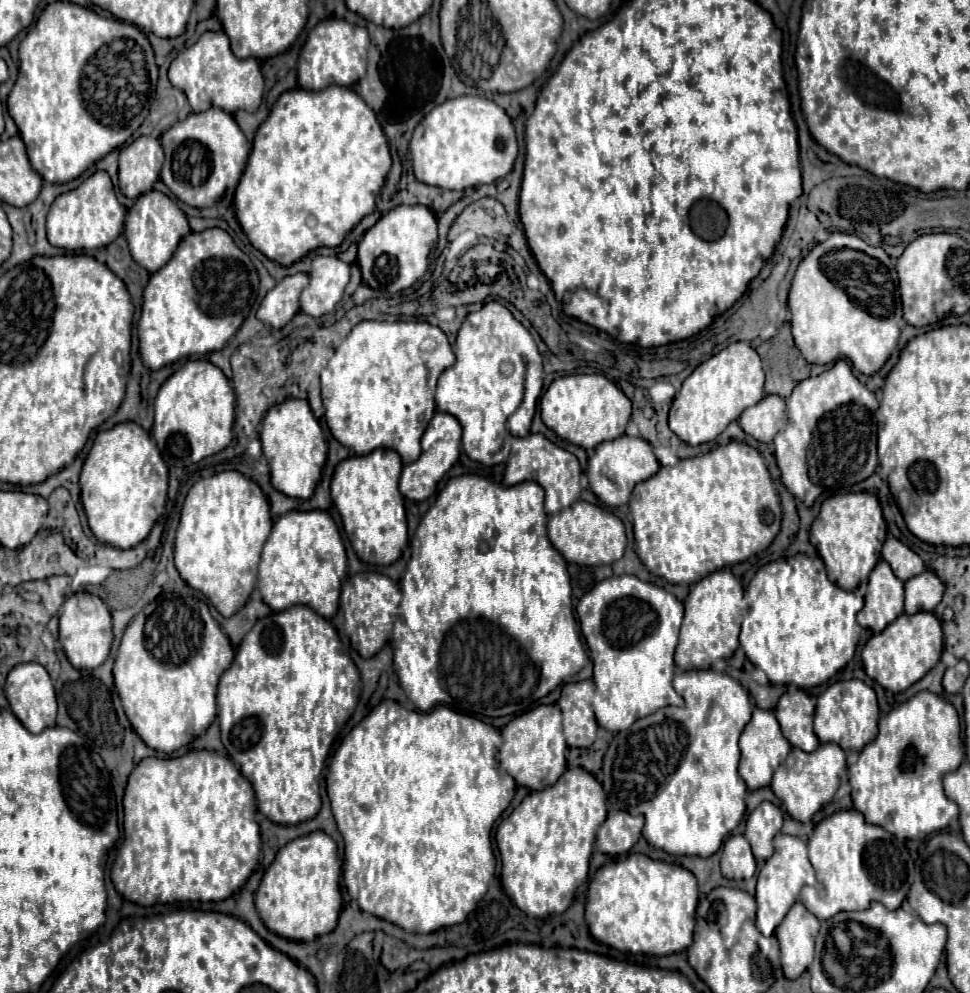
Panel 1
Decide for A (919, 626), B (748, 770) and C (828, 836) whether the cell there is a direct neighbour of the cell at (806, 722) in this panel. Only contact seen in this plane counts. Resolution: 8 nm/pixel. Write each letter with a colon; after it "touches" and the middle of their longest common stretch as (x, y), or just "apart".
A: apart
B: touches (781, 728)
C: apart

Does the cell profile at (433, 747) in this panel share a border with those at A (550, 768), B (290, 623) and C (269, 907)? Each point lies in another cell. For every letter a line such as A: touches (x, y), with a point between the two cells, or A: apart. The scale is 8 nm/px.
A: touches (498, 763)
B: touches (326, 763)
C: touches (341, 872)

